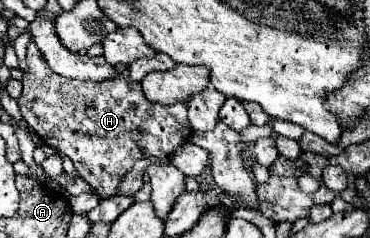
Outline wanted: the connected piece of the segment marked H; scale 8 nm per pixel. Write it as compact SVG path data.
M31 42L27 48L27 74L23 76L23 94L17 100L19 110L25 118L25 122L35 130L35 134L57 152L65 152L77 174L95 190L95 196L99 200L115 196L119 192L119 184L125 178L125 174L133 168L133 164L141 158L169 158L175 148L179 148L187 138L191 136L191 124L187 120L187 104L157 104L149 102L143 92L141 84L135 80L115 77L104 82L95 83L69 79L55 72L51 72L47 62L43 60L39 48Z

